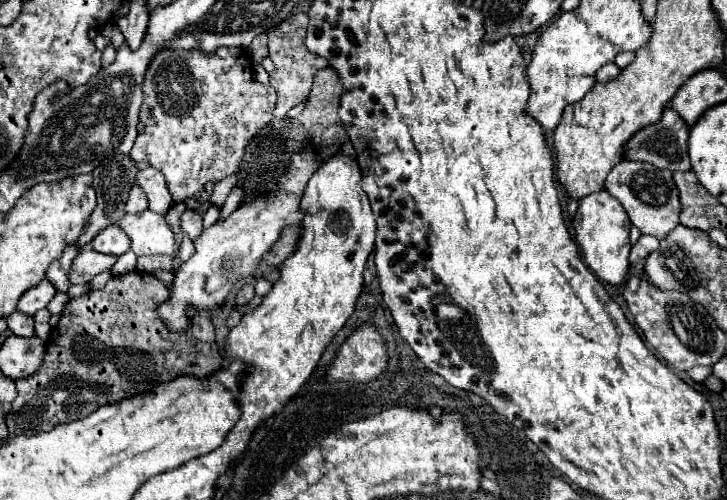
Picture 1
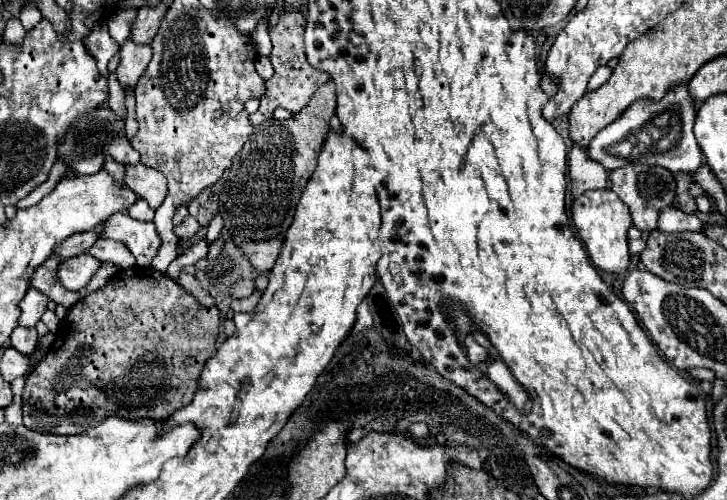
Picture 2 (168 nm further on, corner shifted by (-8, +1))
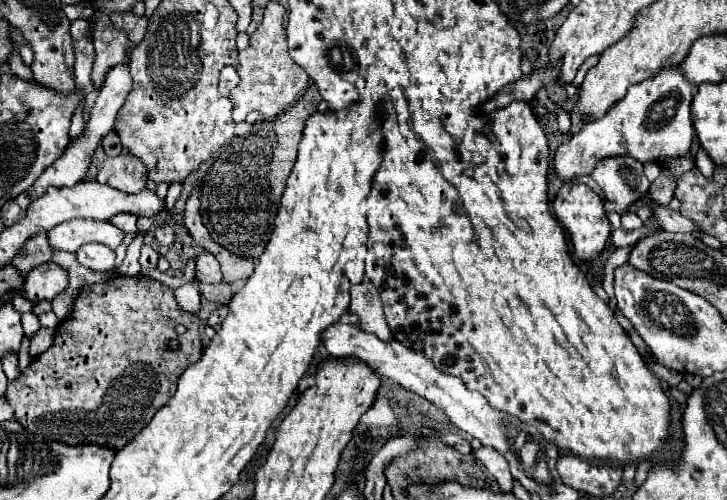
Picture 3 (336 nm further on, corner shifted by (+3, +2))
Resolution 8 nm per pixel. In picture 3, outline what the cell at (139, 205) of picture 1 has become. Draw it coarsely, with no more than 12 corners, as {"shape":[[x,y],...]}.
{"shape":[[117,214],[111,218],[113,226],[125,234],[137,232],[137,216]]}

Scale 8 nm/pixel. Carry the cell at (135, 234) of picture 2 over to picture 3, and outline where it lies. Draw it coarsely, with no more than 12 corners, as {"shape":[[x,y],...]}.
{"shape":[[77,218],[49,230],[53,250],[75,254],[99,242],[115,250],[125,238],[111,222]]}

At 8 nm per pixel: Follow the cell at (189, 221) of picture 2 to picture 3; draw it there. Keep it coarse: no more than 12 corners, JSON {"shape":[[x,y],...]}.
{"shape":[[159,226],[153,240],[157,246],[171,246],[175,240],[173,228]]}

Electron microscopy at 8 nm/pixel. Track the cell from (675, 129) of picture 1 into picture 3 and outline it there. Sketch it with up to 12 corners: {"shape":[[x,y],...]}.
{"shape":[[679,66],[633,84],[557,148],[553,176],[607,156],[689,152],[695,86]]}

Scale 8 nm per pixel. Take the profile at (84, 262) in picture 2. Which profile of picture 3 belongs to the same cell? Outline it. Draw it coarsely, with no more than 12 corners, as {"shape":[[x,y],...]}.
{"shape":[[53,262],[27,274],[21,296],[31,304],[53,300],[67,272]]}

